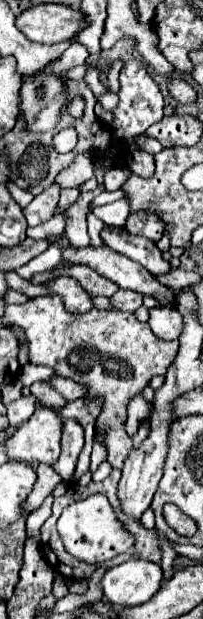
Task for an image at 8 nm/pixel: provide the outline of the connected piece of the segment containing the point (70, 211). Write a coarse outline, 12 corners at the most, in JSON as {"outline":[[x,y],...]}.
{"outline":[[81,192],[67,210],[53,214],[65,216],[65,236],[71,244],[89,244],[87,212],[93,198],[103,192]]}

